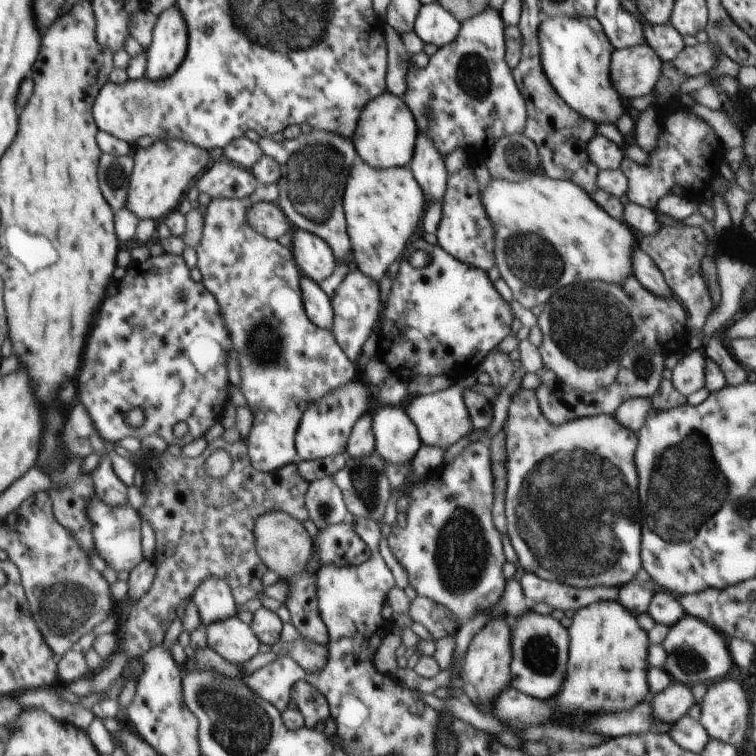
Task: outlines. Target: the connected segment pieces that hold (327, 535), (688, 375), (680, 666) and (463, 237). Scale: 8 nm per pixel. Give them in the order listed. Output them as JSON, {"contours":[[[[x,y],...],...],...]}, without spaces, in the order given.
{"contours":[[[[352,513],[347,514],[346,520],[340,524],[327,526],[319,530],[318,538],[313,540],[313,552],[320,556],[322,566],[356,567],[363,563],[368,557],[368,548],[359,537],[355,529],[355,517]]],[[[703,350],[681,355],[672,369],[672,384],[685,397],[705,386],[705,353]]],[[[688,614],[670,627],[661,645],[667,652],[664,669],[670,674],[672,680],[689,687],[699,683],[708,685],[710,682],[722,679],[734,666],[728,638],[712,625]]],[[[463,167],[447,178],[447,191],[442,200],[442,216],[435,235],[438,245],[467,265],[488,271],[495,263],[495,230],[479,195],[483,190],[472,167]]]]}

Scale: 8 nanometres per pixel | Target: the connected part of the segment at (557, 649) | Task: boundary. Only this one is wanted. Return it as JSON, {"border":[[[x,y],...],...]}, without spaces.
{"border":[[[530,607],[527,613],[520,615],[509,624],[511,628],[510,663],[511,686],[535,699],[551,699],[565,680],[569,657],[569,632],[552,615],[542,615]]]}

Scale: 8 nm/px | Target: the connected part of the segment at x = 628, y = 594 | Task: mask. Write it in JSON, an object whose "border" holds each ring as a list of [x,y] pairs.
{"border":[[[641,574],[619,588],[617,601],[637,617],[647,612],[655,591],[654,584],[646,580],[646,575]]]}

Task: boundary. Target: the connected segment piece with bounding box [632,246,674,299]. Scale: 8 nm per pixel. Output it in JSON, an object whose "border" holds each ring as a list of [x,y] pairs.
{"border":[[[636,246],[633,250],[633,274],[652,294],[666,299],[674,296],[673,290],[665,281],[662,271],[642,249]]]}

